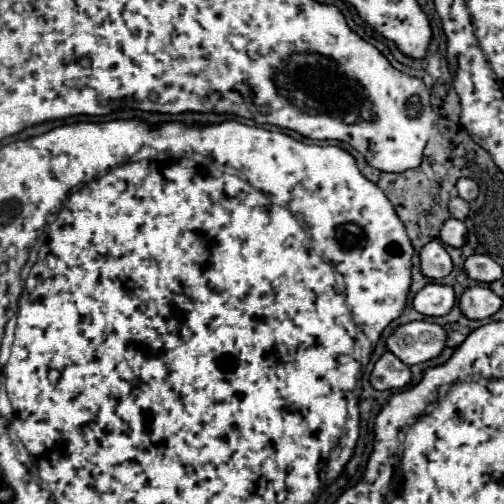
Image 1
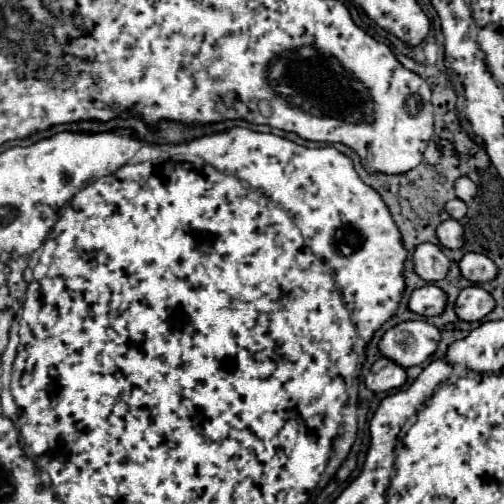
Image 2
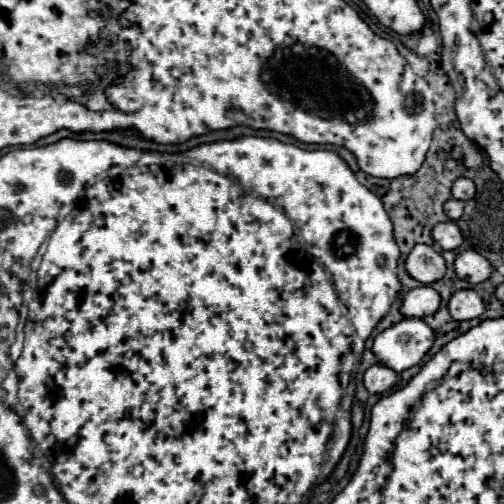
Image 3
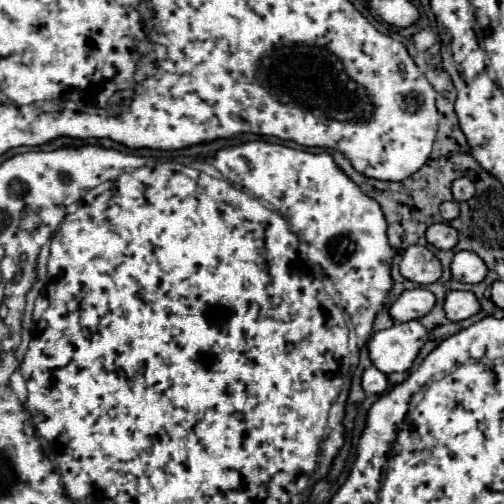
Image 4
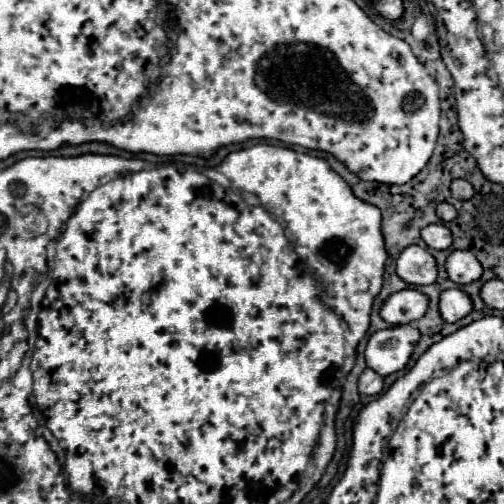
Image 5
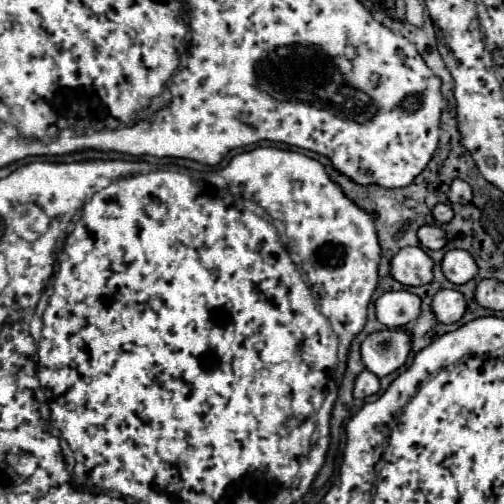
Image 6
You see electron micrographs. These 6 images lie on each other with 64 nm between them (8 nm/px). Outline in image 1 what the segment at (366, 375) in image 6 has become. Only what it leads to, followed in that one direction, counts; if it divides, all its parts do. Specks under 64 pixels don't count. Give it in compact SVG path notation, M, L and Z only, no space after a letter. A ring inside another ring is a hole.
M384 352L380 360L374 364L370 384L376 390L398 390L404 388L410 382L410 378L410 368L404 362L400 362L392 352Z

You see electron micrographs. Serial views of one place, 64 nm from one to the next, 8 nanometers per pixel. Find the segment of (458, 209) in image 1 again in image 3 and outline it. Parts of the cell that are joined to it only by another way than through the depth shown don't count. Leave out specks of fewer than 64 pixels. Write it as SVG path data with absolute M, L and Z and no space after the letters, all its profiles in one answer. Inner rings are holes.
M450 198L450 200L444 202L444 212L446 212L446 216L448 216L450 220L458 220L458 218L462 216L462 210L464 210L464 204L462 204L460 200Z

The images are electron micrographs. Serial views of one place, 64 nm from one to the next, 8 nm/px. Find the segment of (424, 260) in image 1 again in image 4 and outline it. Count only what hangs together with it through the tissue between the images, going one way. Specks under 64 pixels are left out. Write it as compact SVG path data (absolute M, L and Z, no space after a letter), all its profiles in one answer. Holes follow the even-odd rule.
M410 246L400 260L400 274L416 284L432 284L440 278L442 266L438 258L424 246Z

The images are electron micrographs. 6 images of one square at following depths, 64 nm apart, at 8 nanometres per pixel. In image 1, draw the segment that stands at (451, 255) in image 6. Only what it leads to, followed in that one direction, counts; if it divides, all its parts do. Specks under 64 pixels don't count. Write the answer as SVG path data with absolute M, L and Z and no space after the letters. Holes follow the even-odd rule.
M482 254L468 256L464 262L464 270L472 280L486 282L486 284L490 284L502 276L500 264L496 264L490 256L482 256Z

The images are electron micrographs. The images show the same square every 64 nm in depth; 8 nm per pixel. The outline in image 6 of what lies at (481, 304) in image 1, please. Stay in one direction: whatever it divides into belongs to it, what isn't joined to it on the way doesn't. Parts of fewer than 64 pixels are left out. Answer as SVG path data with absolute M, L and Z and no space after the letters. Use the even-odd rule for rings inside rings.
M440 290L432 298L432 312L436 320L442 324L458 322L464 310L466 310L466 302L458 290Z

